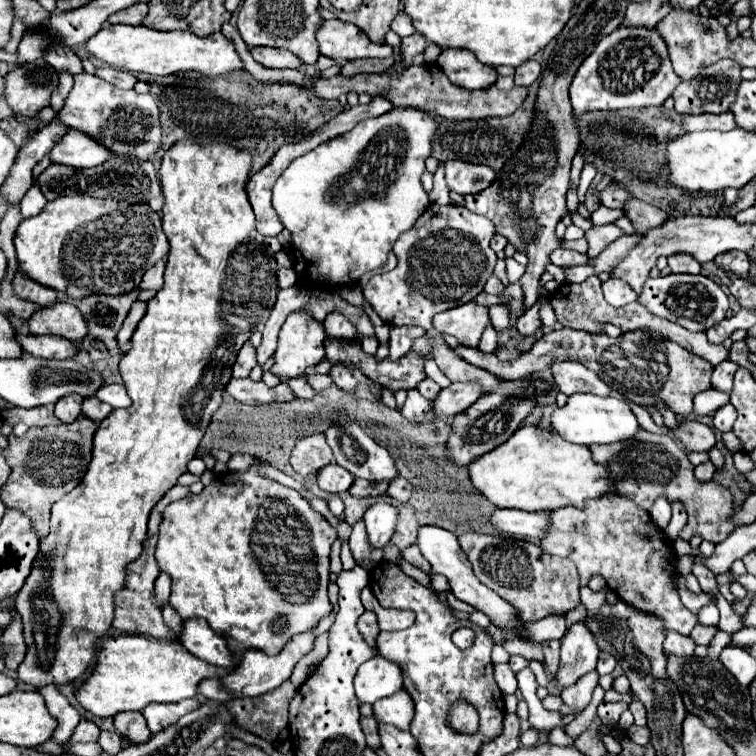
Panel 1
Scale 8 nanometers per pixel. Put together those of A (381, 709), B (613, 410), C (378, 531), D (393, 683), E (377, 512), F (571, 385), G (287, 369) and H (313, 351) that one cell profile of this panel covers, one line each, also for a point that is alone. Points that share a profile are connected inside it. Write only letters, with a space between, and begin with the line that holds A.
A
B
C E
D
F
G H

